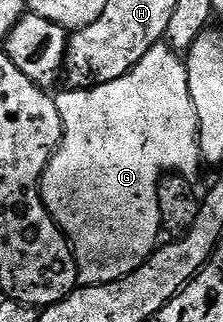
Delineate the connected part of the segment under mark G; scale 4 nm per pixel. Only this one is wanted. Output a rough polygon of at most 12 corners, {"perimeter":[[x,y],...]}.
{"perimeter":[[154,46],[55,98],[39,182],[79,281],[155,253],[159,179],[200,157],[187,63]]}

